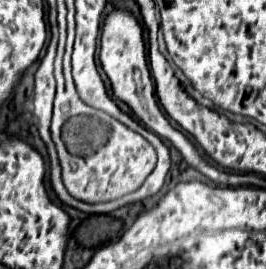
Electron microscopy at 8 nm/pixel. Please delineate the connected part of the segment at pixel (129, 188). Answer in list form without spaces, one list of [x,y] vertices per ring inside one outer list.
[[[65,58],[63,66],[57,66],[55,70],[61,70],[63,86],[57,88],[55,94],[51,138],[59,152],[65,188],[77,200],[91,204],[109,202],[135,192],[155,168],[157,154],[153,146],[117,118],[85,104],[75,90],[71,68],[65,68]]]

